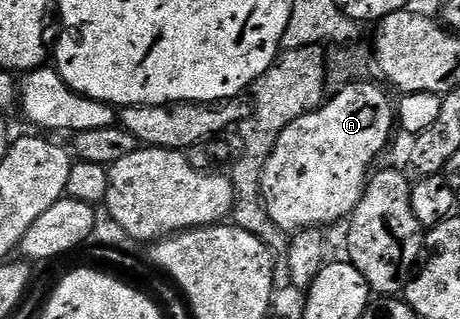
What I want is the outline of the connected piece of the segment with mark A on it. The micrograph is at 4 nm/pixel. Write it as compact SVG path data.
M363 81L357 84L356 89L342 89L337 92L338 96L334 100L331 98L319 107L318 110L308 113L299 120L292 121L286 129L279 135L276 141L274 152L271 153L269 161L267 161L266 171L263 173L262 179L262 199L272 221L287 233L297 233L307 229L326 229L329 228L329 223L338 223L349 220L355 209L360 205L363 196L368 188L368 180L371 178L372 170L370 166L374 163L374 158L381 153L386 147L386 142L390 139L390 134L393 133L394 127L396 131L396 103L395 100L390 100L386 96L387 88L385 86L377 87L373 81Z

